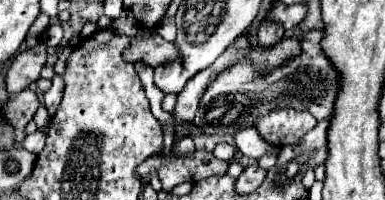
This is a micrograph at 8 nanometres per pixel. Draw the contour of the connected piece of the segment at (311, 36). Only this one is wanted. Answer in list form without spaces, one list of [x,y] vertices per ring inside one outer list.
[[[308,30],[302,38],[302,54],[274,70],[270,76],[262,78],[250,68],[252,64],[236,64],[234,68],[216,76],[214,84],[206,88],[198,112],[194,118],[194,126],[198,126],[204,134],[226,136],[234,134],[246,126],[254,126],[256,116],[266,116],[272,108],[292,108],[292,110],[308,110],[318,122],[330,118],[334,108],[334,98],[338,94],[338,72],[324,56],[320,48],[322,30]]]

